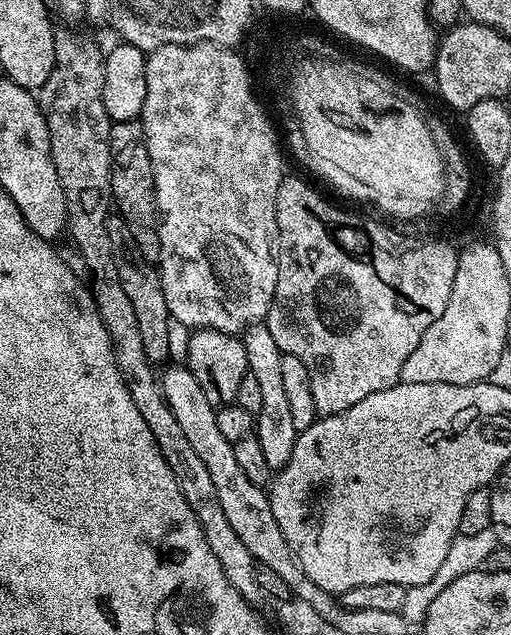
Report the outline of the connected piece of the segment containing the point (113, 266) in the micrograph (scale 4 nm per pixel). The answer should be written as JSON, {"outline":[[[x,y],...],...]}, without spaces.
{"outline":[[[55,28],[54,31],[54,66],[52,75],[36,93],[39,107],[47,119],[48,134],[51,135],[51,155],[55,163],[56,174],[64,189],[67,200],[68,236],[74,240],[86,269],[94,282],[89,282],[90,294],[94,296],[96,307],[100,311],[100,319],[110,336],[114,348],[116,367],[124,379],[124,387],[128,387],[128,395],[132,397],[136,409],[143,416],[148,429],[156,439],[164,463],[172,471],[176,483],[180,487],[180,495],[184,495],[184,503],[192,507],[200,527],[204,531],[204,539],[208,539],[208,547],[212,555],[220,563],[224,575],[228,575],[228,583],[240,591],[240,595],[252,607],[264,597],[264,586],[258,581],[258,565],[248,549],[241,543],[239,536],[232,531],[220,500],[217,498],[215,484],[208,475],[208,469],[189,444],[187,435],[181,430],[171,409],[162,394],[161,380],[156,379],[155,366],[144,355],[144,343],[140,339],[140,327],[136,324],[136,311],[132,311],[132,302],[124,292],[118,278],[118,262],[114,253],[114,241],[110,238],[110,225],[106,220],[112,214],[112,198],[110,196],[110,126],[112,124],[108,111],[104,107],[104,53],[98,50],[94,41],[85,41],[78,33],[70,29]]]}

